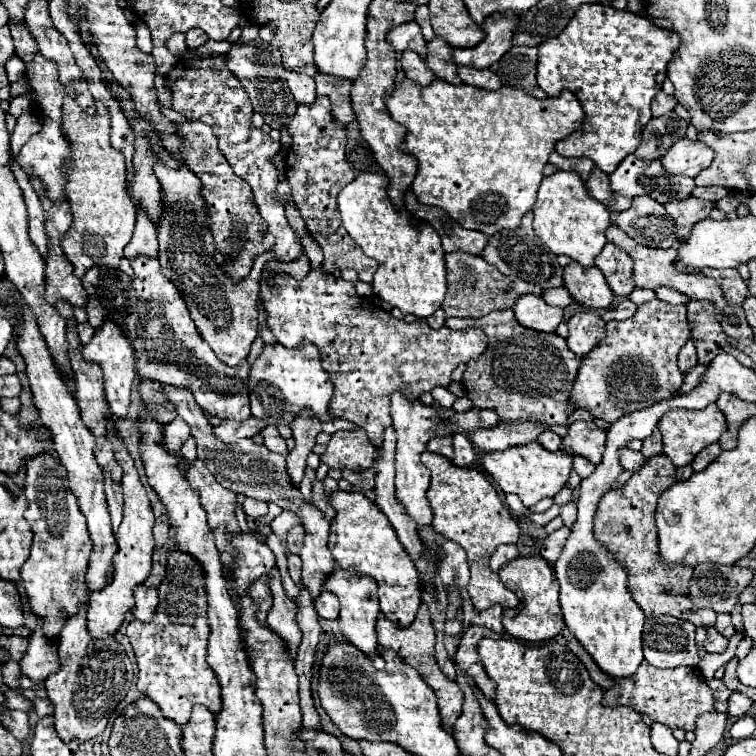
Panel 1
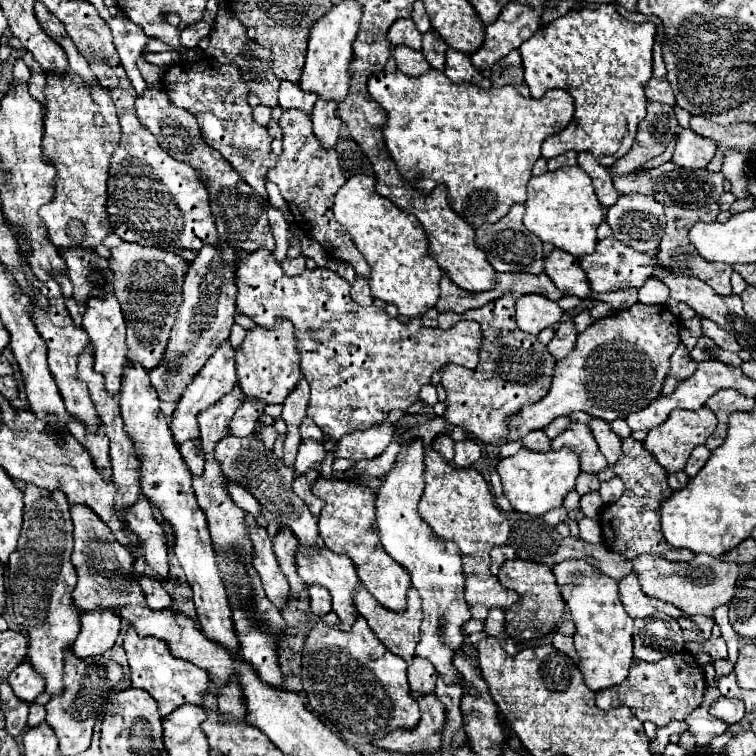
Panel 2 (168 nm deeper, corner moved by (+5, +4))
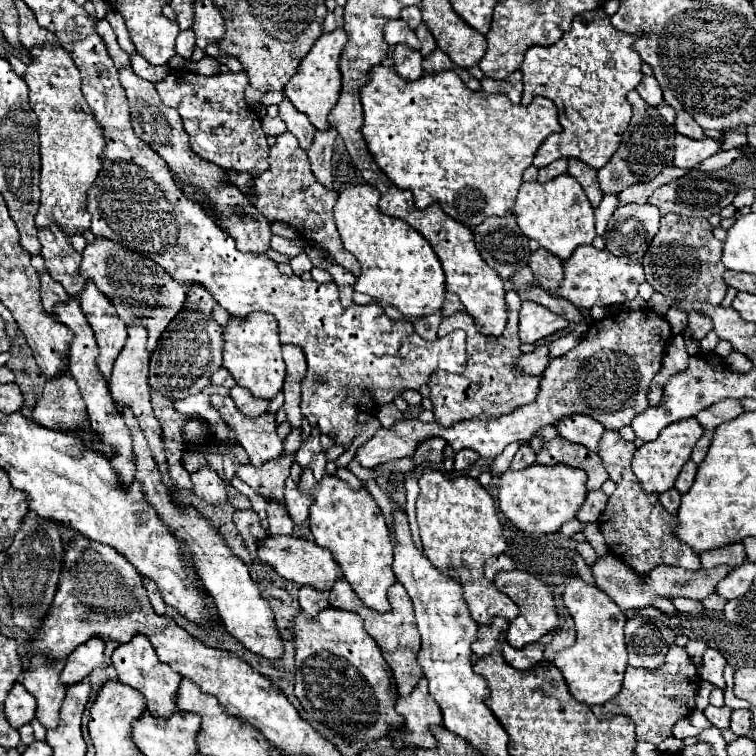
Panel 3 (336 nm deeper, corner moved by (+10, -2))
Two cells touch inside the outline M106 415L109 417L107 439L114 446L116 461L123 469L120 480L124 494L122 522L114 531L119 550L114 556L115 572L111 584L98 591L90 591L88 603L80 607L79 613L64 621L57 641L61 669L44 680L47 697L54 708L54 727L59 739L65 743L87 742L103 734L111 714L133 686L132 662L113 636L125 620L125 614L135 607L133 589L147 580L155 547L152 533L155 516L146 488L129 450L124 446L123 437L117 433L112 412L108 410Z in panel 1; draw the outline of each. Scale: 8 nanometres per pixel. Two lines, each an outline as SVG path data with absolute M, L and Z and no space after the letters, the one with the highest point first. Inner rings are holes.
M106 411L109 417L107 423L107 439L114 446L114 454L117 463L123 469L123 477L120 480L124 494L124 508L122 510L122 522L117 531L114 531L119 550L114 556L115 572L111 584L98 591L90 591L88 610L86 614L87 631L96 639L115 636L115 632L125 620L125 614L135 607L133 589L139 584L145 583L152 569L152 554L155 547L153 538L153 525L155 516L150 506L144 483L140 479L138 470L132 456L123 443L123 437L117 433L118 429L111 411Z
M85 603L79 613L64 621L57 641L61 669L44 680L47 697L54 708L54 727L65 743L87 742L103 734L111 714L134 682L132 662L121 644L113 637L93 638L87 631L87 610Z

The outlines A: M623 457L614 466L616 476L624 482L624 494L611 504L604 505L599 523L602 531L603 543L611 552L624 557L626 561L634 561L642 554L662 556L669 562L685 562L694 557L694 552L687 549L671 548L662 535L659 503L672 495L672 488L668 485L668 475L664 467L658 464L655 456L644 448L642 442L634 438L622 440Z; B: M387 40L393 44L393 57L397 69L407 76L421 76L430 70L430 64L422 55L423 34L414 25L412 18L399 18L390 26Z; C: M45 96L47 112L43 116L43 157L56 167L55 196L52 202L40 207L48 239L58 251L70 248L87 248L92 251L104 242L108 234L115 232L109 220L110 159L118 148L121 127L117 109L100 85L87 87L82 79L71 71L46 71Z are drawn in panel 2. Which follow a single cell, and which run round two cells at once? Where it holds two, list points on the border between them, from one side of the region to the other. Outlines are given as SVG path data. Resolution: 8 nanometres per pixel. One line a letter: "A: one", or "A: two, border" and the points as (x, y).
A: one
B: two, border (393, 47), (397, 44), (403, 44), (420, 51)
C: one

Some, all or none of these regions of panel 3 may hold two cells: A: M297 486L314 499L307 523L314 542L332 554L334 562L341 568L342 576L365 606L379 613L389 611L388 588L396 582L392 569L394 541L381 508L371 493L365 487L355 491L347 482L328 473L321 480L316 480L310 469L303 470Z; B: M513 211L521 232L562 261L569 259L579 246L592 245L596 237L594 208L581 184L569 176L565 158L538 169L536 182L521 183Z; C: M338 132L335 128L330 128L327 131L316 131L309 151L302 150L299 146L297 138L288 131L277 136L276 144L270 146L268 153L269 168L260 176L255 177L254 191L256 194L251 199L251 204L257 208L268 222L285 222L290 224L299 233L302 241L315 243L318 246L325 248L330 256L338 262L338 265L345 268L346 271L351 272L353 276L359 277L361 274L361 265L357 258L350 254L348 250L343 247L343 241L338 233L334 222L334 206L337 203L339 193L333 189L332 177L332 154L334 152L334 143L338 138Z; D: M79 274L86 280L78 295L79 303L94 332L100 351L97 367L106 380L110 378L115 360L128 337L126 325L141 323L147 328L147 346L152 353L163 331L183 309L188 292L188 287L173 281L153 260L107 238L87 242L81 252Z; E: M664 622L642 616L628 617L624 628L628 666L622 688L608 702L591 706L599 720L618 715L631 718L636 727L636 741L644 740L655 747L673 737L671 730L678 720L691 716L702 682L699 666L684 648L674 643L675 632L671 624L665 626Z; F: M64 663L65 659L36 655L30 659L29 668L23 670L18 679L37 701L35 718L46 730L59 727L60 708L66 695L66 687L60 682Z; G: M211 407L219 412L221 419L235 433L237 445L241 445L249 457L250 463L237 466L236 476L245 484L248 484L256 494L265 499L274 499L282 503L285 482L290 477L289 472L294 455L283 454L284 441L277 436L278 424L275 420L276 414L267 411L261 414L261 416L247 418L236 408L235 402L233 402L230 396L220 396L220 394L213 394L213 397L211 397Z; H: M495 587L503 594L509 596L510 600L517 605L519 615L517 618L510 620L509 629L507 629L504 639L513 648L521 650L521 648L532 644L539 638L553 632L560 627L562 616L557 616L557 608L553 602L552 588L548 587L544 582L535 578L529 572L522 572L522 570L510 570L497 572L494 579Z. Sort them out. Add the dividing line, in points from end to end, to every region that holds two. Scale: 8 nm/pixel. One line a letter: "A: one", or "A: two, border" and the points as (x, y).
A: one
B: two, border (567, 173), (557, 175), (543, 182), (536, 182)
C: two, border (307, 151), (309, 167), (314, 178), (325, 188), (332, 189)
D: two, border (86, 281), (91, 280), (110, 301), (118, 317), (125, 325)
E: two, border (674, 643), (668, 648), (664, 664), (657, 669), (628, 665)
F: one
G: two, border (282, 454), (265, 461), (260, 466), (249, 463)
H: one

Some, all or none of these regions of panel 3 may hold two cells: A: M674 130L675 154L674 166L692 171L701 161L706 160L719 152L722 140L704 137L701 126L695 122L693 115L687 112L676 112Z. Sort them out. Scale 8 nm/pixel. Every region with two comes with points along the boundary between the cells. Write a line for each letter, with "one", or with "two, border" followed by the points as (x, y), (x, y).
A: two, border (676, 133), (682, 133), (693, 138), (703, 137)

